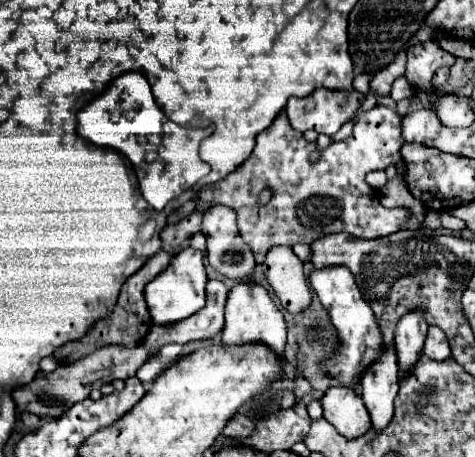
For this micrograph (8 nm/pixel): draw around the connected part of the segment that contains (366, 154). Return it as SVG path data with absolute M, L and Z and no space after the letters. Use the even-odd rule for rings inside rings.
M376 106L370 112L358 116L354 132L348 140L332 142L326 150L322 150L320 160L312 164L308 158L310 154L316 152L316 144L306 142L300 132L290 128L286 112L282 110L274 118L274 122L256 136L256 148L250 154L250 158L242 166L238 166L238 170L228 174L224 180L212 184L212 202L224 204L236 212L240 236L254 252L256 262L264 262L268 248L274 244L286 244L286 246L292 246L298 242L310 244L314 236L322 236L326 232L348 232L358 238L390 236L402 230L404 222L412 216L412 212L408 208L386 210L380 204L378 194L366 184L366 174L374 170L384 170L390 164L396 164L400 160L400 148L404 144L400 130L402 130L402 118L398 116L398 112L386 106ZM262 190L272 192L272 198L268 200L268 204L260 204Z

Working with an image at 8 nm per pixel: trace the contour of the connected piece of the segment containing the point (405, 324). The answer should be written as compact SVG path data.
M414 308L398 320L394 332L394 346L398 352L398 364L402 364L402 374L410 372L410 366L414 366L414 360L418 360L426 338L426 330L428 322L424 318L422 308Z

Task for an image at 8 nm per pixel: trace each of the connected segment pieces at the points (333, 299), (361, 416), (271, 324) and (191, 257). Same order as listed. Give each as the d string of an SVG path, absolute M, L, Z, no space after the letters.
M328 266L322 270L312 270L308 280L312 290L318 294L322 306L328 310L332 324L342 340L342 350L336 356L330 356L324 362L324 368L342 382L358 380L360 374L378 358L378 352L382 348L382 334L378 330L376 316L368 302L362 298L354 276L346 266Z
M346 386L330 388L322 396L324 418L346 438L356 438L372 428L370 414L362 402L362 398Z
M238 282L228 292L226 300L226 324L222 330L224 344L246 344L246 342L264 342L272 346L280 356L284 356L286 344L286 324L282 312L276 308L270 292L258 282Z
M186 248L186 252L180 252L174 258L174 264L162 272L162 276L156 276L150 284L146 284L146 304L148 312L154 324L170 324L184 320L186 316L192 316L198 312L204 304L204 286L206 286L206 268L204 268L204 254L194 248Z

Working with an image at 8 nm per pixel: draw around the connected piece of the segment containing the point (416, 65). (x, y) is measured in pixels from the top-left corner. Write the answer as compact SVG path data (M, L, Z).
M420 42L412 44L406 50L406 80L412 84L416 92L430 92L432 90L432 76L436 68L452 66L454 56L440 48L438 42Z

